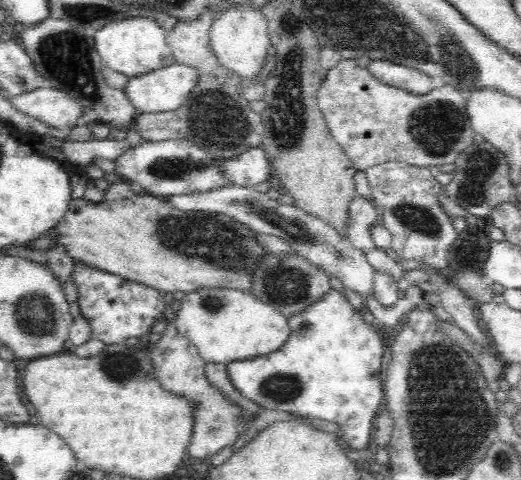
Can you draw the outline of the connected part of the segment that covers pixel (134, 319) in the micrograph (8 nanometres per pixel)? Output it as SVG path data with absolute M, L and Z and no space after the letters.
M75 261L71 276L78 289L80 315L88 320L92 328L92 338L100 339L108 345L132 343L150 332L156 321L164 320L165 293Z

